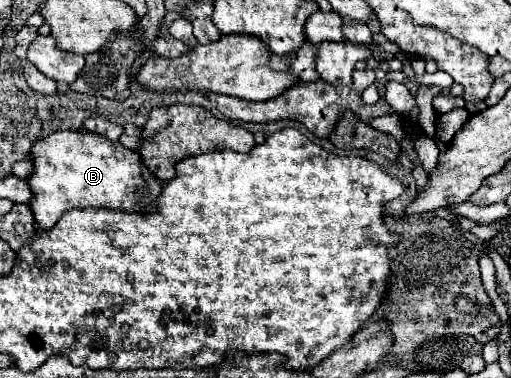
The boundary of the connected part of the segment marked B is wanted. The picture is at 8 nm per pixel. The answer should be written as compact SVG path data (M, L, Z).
M55 132L33 148L35 170L29 186L35 194L29 208L41 230L51 230L73 208L107 208L121 212L145 212L161 194L161 182L143 164L135 150L91 132Z

